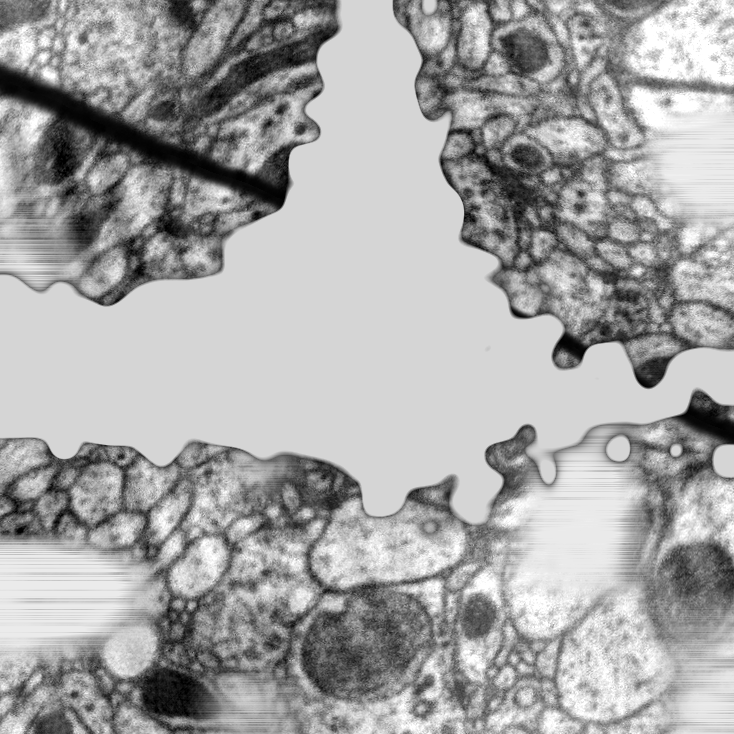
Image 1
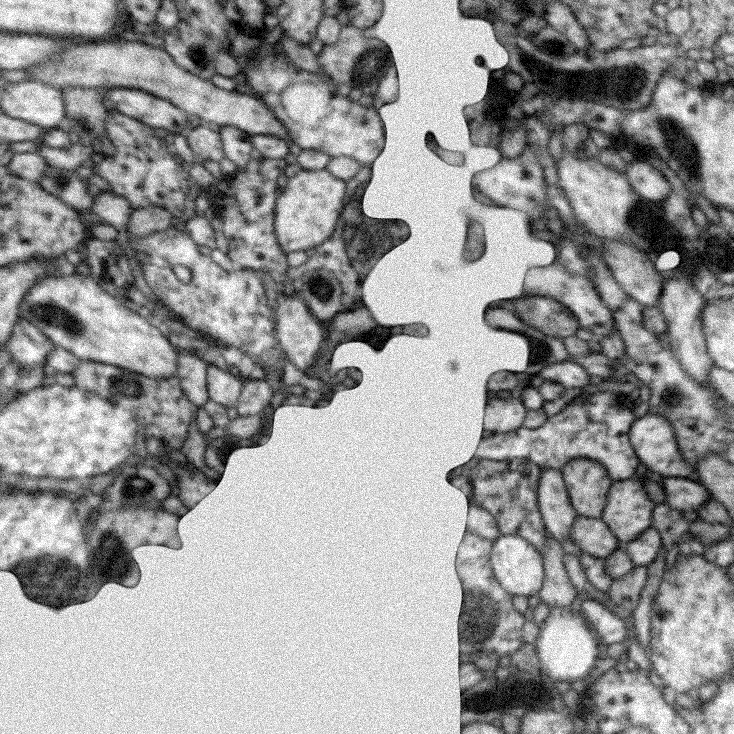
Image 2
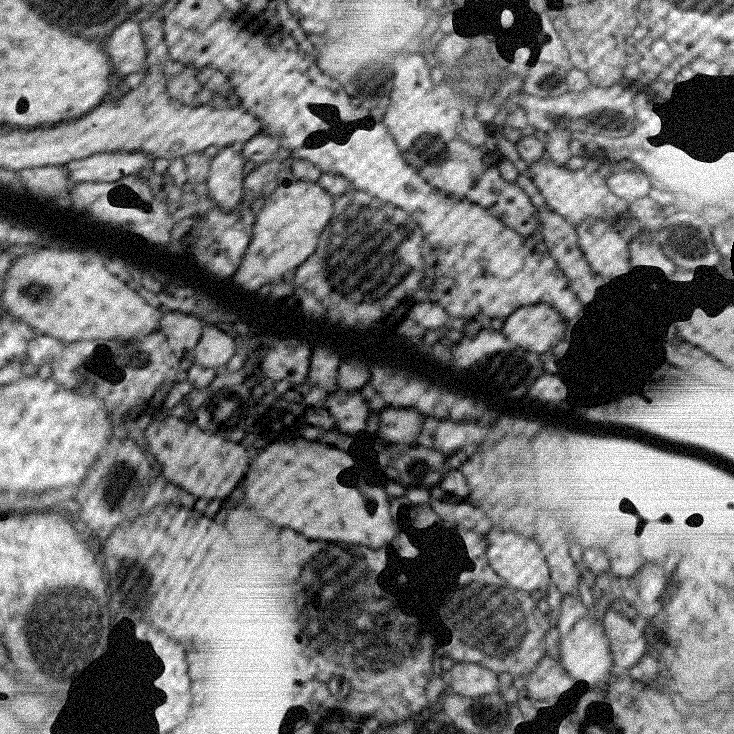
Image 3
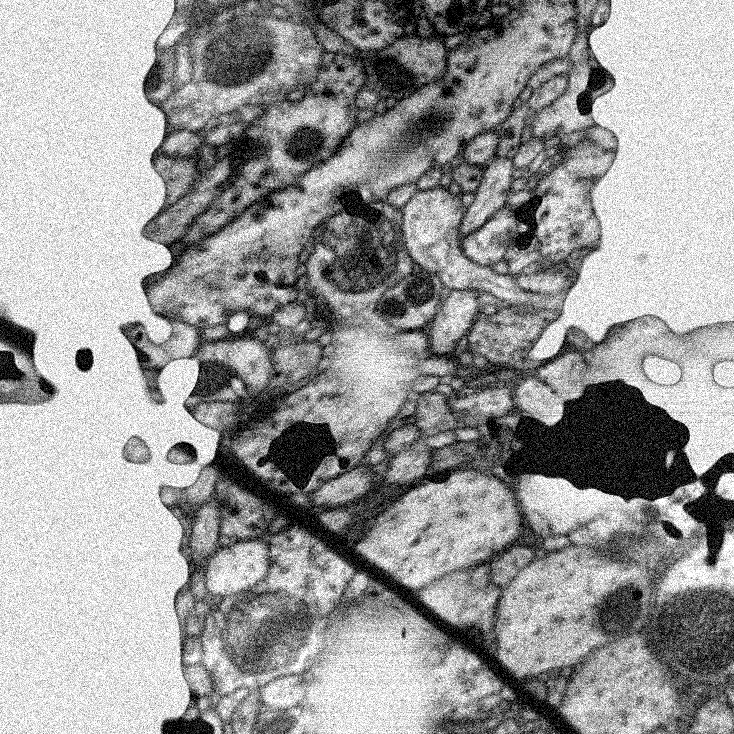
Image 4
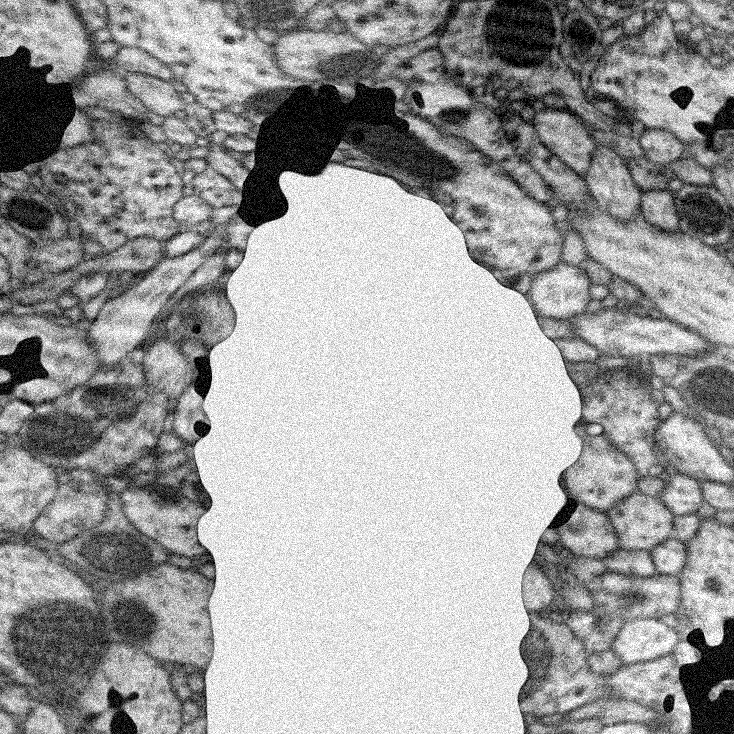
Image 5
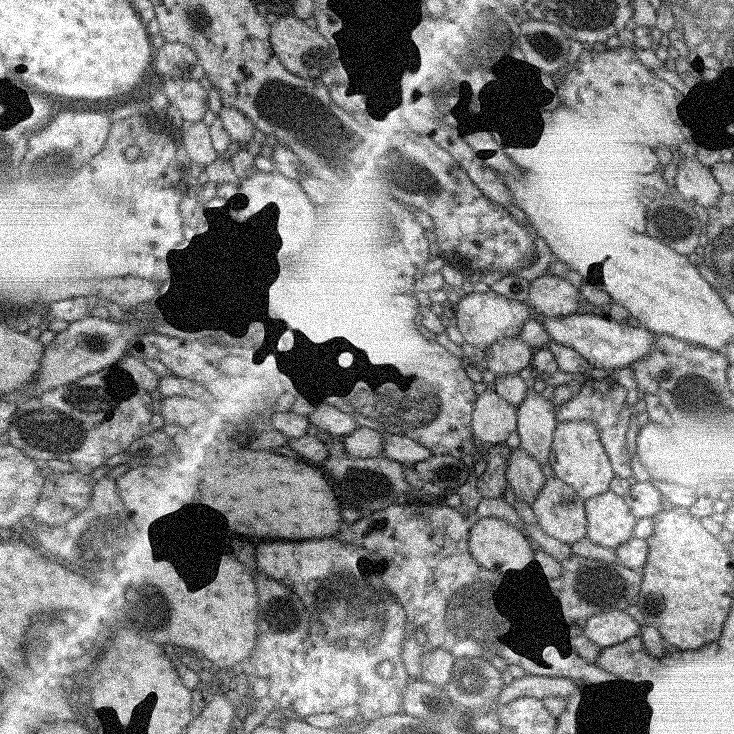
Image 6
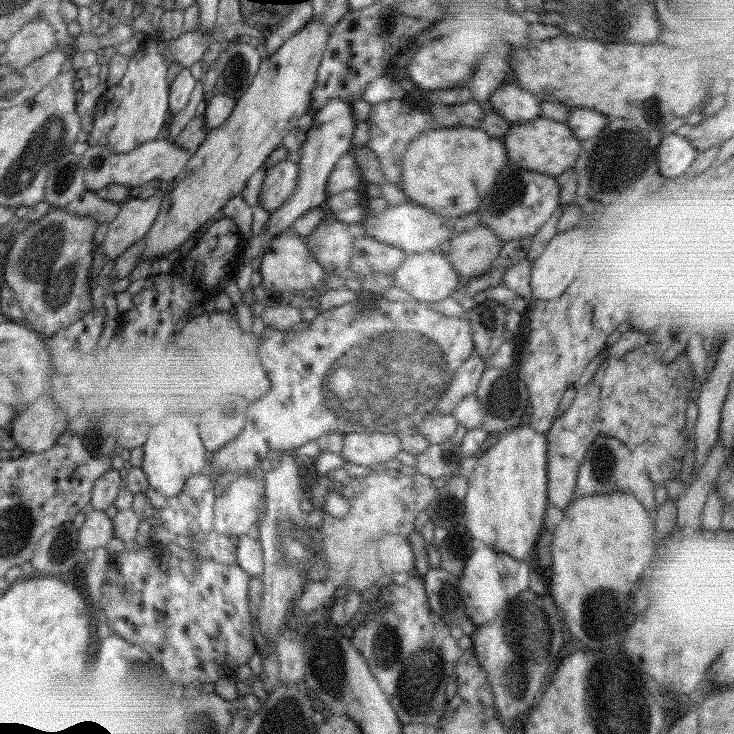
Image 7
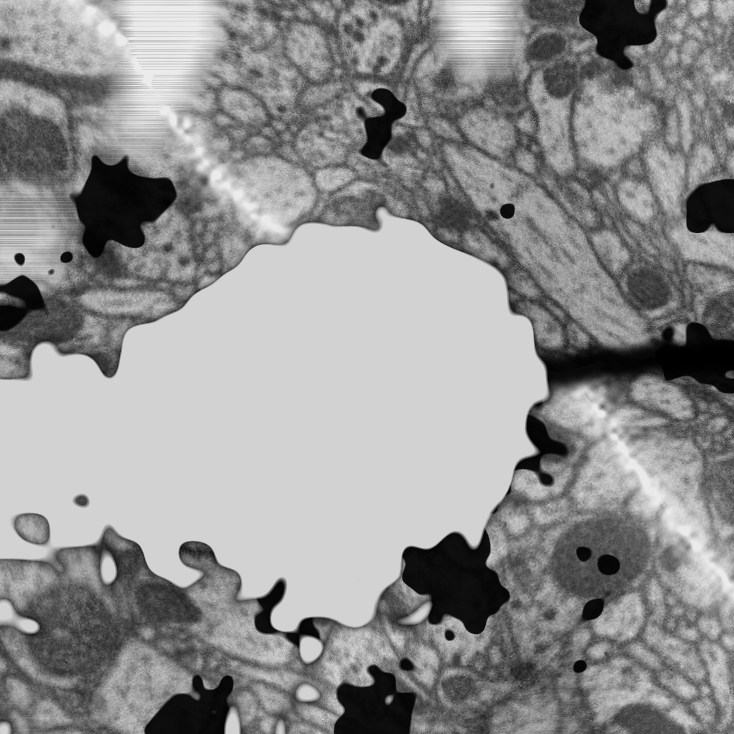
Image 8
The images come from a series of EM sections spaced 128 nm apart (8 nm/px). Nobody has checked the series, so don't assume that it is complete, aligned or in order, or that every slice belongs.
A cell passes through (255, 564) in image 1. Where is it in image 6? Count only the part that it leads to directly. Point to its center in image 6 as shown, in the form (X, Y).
(423, 550)

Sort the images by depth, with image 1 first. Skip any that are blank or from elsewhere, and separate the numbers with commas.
1, 2, 3, 4, 5, 6, 7, 8

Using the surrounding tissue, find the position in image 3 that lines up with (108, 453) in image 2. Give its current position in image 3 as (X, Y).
(94, 447)

